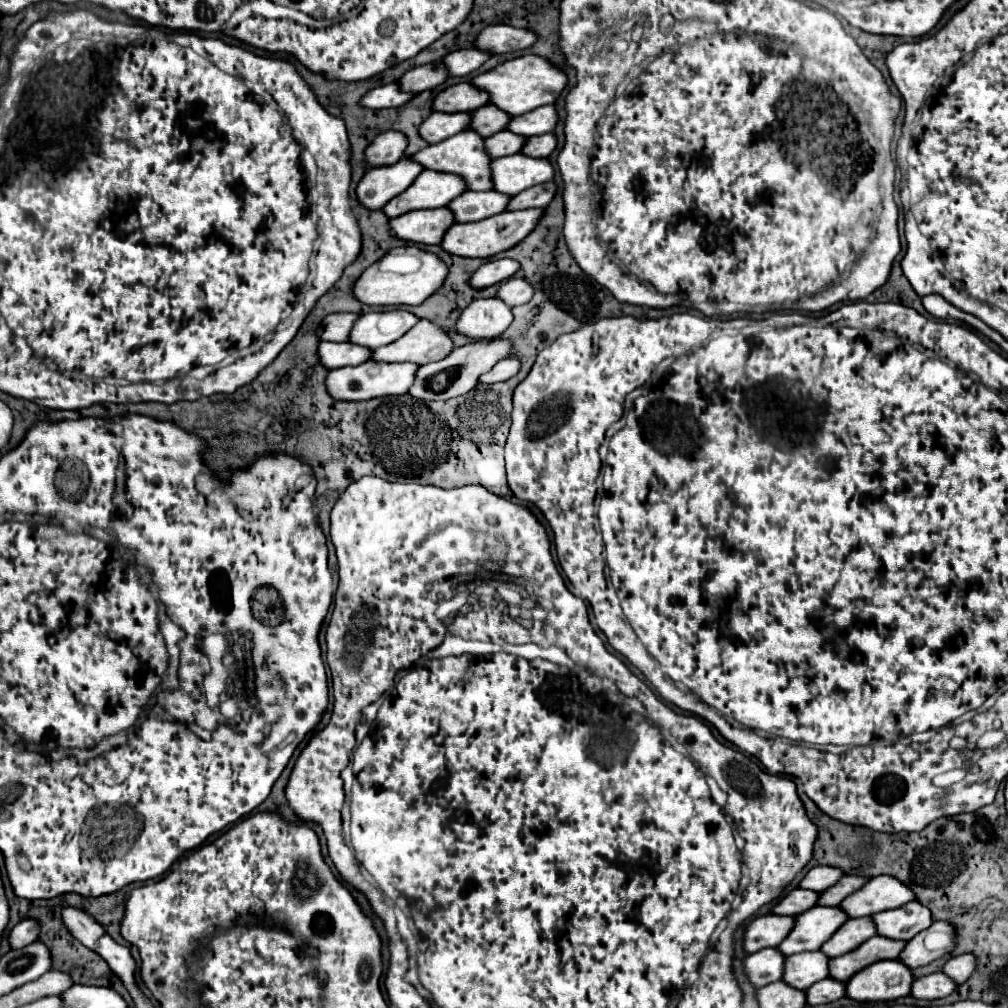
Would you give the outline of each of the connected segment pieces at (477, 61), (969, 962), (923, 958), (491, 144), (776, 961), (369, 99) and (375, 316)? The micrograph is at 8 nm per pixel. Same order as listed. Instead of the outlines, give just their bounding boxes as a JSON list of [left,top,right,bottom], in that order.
[[443,48,489,76],[941,954,977,984],[899,922,955,968],[485,132,525,158],[743,948,785,988],[359,84,413,110],[349,310,417,348]]

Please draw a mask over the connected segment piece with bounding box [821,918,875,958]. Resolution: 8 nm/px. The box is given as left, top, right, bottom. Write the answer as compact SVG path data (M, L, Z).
M849 918L827 942L823 942L821 952L829 958L835 958L855 950L871 936L875 936L875 924L871 918Z

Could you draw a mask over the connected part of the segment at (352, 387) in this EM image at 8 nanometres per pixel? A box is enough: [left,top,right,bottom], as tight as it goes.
[325,360,419,402]

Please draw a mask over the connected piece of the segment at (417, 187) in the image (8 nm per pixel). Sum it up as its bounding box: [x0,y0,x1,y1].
[383,170,465,218]

